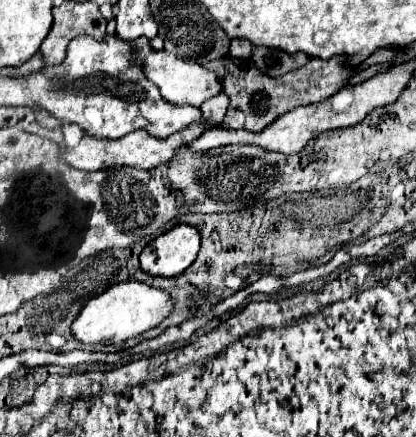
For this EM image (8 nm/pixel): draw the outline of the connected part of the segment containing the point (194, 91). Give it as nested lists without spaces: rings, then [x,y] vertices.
[[[135,39],[135,41],[127,41],[131,47],[131,65],[139,67],[147,79],[151,79],[151,83],[155,83],[159,87],[159,93],[163,95],[163,99],[171,101],[173,105],[191,105],[191,107],[201,107],[203,101],[207,101],[209,97],[217,95],[221,91],[221,83],[217,81],[217,75],[213,71],[207,71],[205,67],[199,67],[195,63],[187,63],[171,53],[167,53],[165,49],[155,51],[149,45],[149,39]]]

